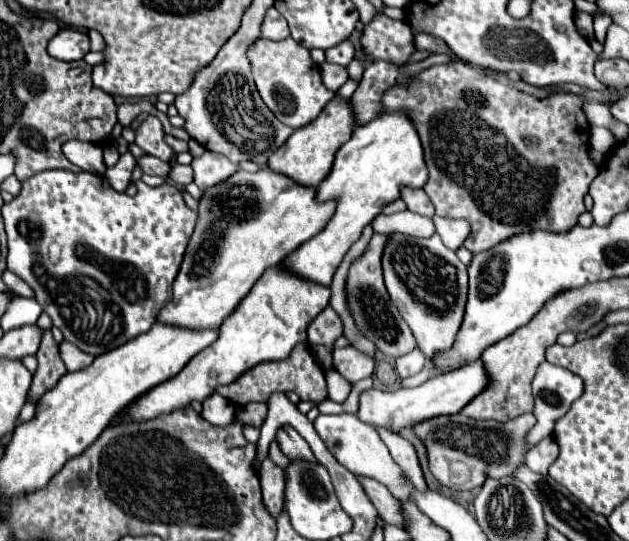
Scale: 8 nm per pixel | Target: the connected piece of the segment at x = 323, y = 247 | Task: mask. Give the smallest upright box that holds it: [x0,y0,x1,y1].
[284,111,428,285]

